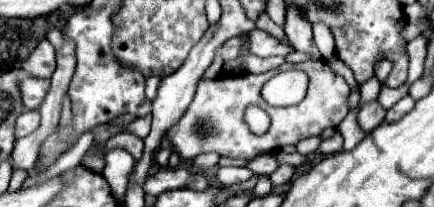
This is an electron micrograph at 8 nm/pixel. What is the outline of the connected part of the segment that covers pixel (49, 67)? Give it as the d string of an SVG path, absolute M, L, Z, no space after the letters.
M41 39L37 43L37 49L33 49L21 67L33 77L49 79L55 71L55 47L47 39Z

